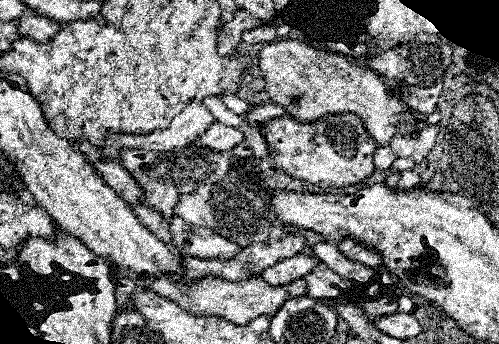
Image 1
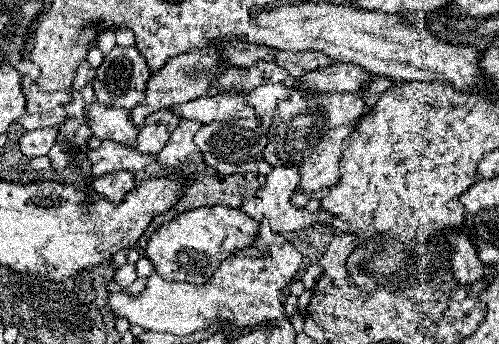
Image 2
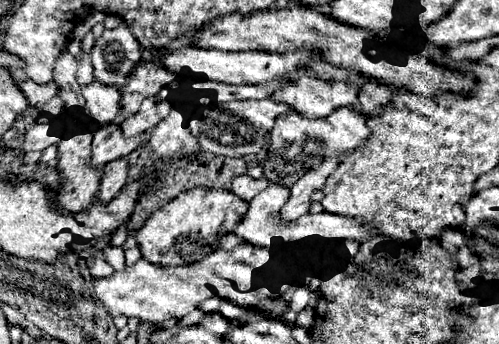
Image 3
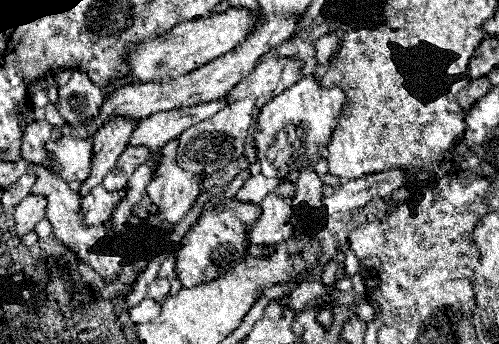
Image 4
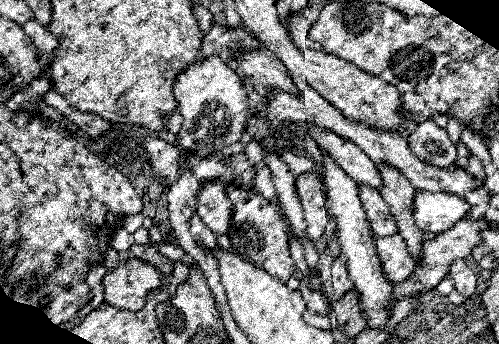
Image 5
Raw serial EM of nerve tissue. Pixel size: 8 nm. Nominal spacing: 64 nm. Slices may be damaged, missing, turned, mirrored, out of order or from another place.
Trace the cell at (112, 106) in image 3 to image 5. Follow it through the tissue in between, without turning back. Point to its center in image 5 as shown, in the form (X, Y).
(435, 212)

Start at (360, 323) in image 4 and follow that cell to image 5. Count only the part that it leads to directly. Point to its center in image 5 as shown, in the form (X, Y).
(126, 285)

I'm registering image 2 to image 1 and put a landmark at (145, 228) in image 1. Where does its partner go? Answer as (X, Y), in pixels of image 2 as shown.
(303, 54)

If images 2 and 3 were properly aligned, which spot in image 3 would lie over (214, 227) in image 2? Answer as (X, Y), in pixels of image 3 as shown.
(210, 213)

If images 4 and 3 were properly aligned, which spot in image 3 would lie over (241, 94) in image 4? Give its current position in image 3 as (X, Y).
(269, 95)

